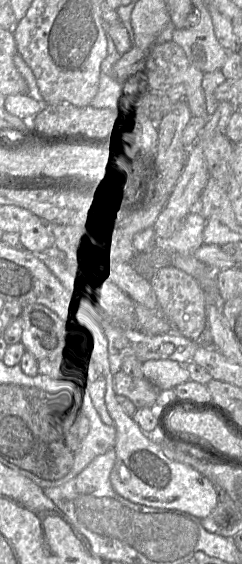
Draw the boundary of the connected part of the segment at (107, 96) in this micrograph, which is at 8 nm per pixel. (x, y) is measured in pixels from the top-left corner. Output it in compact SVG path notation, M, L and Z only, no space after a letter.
M108 37L107 53L100 65L98 90L88 106L107 109L117 115L123 113L124 91L112 77L112 68L120 58Z

